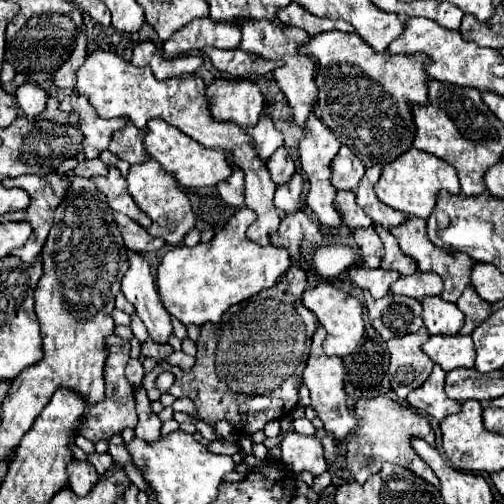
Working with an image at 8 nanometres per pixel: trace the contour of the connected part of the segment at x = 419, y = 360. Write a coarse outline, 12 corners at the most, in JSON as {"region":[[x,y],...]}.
{"region":[[428,330],[388,342],[390,384],[400,400],[430,376]]}

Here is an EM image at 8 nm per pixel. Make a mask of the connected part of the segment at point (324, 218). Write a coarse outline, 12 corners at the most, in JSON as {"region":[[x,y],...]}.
{"region":[[310,114],[298,152],[310,190],[306,204],[338,228],[330,162],[338,138]]}

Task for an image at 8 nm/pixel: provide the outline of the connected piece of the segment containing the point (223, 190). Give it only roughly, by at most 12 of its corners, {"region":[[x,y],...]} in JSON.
{"region":[[232,166],[232,176],[218,184],[228,206],[244,206],[244,174]]}

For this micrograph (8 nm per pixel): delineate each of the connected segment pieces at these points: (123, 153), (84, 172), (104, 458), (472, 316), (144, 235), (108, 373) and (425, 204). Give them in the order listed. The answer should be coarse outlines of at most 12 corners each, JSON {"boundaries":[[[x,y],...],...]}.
{"boundaries":[[[132,120],[116,130],[108,150],[120,160],[142,164],[144,134]],[[100,160],[80,162],[74,172],[86,178],[104,176],[108,168]],[[94,452],[88,462],[102,478],[114,470],[114,460],[106,454]],[[468,286],[456,304],[466,316],[460,334],[472,330],[492,314]],[[114,214],[124,244],[130,250],[156,252],[162,238],[150,236],[128,216]],[[106,338],[104,400],[78,434],[108,440],[138,422],[134,388],[124,376],[130,344]],[[410,148],[382,168],[376,196],[424,220],[456,170]]]}

